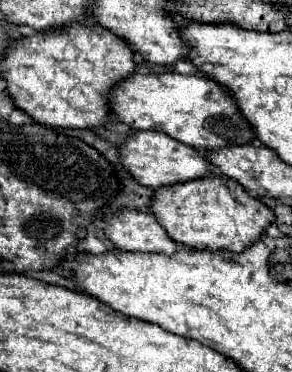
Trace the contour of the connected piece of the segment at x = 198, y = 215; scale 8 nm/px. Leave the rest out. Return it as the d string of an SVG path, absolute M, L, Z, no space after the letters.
M217 173L155 191L151 213L167 235L185 247L209 251L227 249L233 253L241 253L249 247L263 235L263 229L275 221L273 211L265 203L251 197L237 181Z

